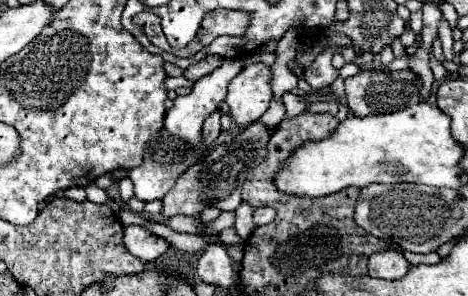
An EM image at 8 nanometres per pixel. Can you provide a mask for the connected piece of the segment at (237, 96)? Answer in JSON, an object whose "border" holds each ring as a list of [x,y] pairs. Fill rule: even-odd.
{"border":[[[252,63],[230,81],[226,103],[234,123],[250,125],[264,115],[272,99],[270,77],[270,67],[264,63]]]}

